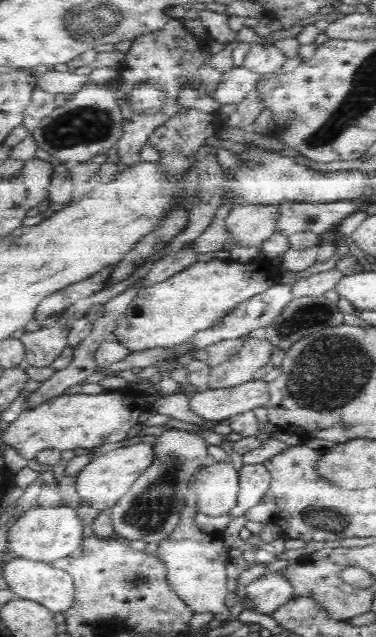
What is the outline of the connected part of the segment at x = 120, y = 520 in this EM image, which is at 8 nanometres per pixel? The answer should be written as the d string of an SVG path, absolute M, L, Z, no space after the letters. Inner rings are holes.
M170 428L164 430L156 436L152 444L152 460L148 468L137 475L136 480L130 485L128 492L120 496L114 506L108 509L108 518L112 523L114 539L120 542L144 542L144 544L158 544L167 541L172 531L178 526L181 514L186 510L187 494L194 492L192 482L196 478L199 470L215 462L214 457L208 454L208 442L188 430Z

